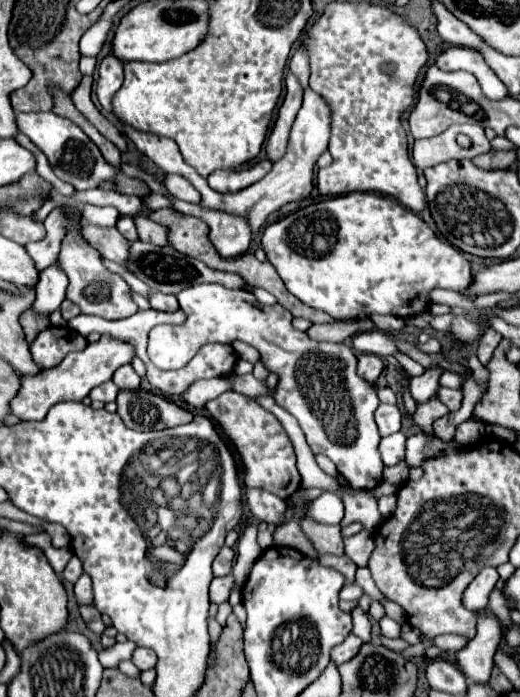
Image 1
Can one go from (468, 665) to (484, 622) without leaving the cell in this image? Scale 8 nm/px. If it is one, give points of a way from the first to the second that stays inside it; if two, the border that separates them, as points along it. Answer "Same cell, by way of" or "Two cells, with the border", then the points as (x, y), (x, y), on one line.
Same cell, by way of (480, 644)

